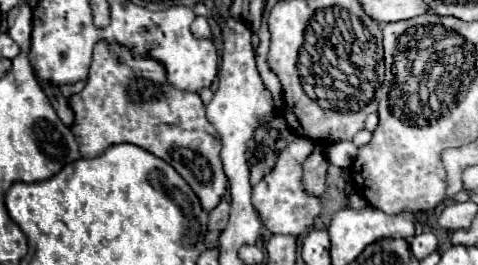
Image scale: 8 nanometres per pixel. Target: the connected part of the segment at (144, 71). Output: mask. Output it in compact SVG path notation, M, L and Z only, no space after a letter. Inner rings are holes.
M99 40L93 50L93 62L85 88L69 96L73 110L73 134L83 158L101 156L113 144L135 144L171 164L199 196L205 212L213 210L227 190L219 150L217 130L205 118L205 104L195 92L173 88L159 60L135 54L125 44ZM185 150L185 154L179 154Z

